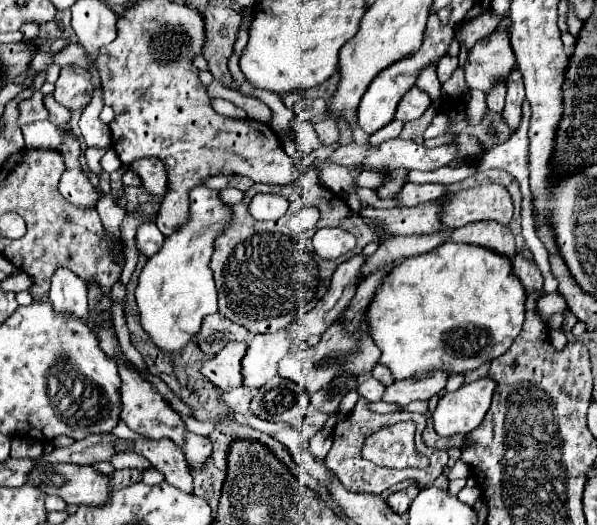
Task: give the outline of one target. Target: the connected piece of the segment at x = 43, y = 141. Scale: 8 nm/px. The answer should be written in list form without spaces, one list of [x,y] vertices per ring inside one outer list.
[[[34,121],[30,125],[22,125],[26,147],[46,147],[46,149],[60,149],[62,135],[58,127],[50,121]]]

